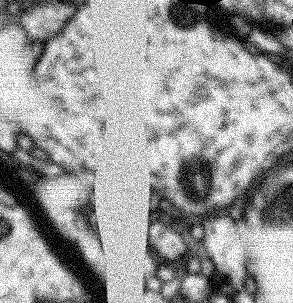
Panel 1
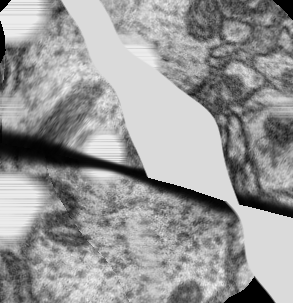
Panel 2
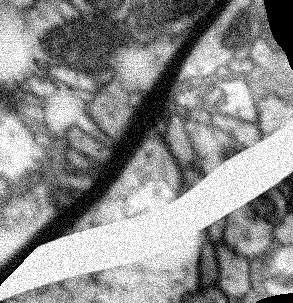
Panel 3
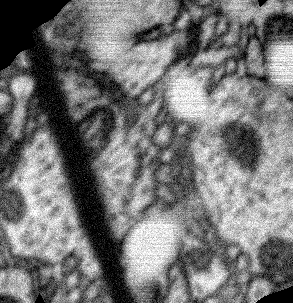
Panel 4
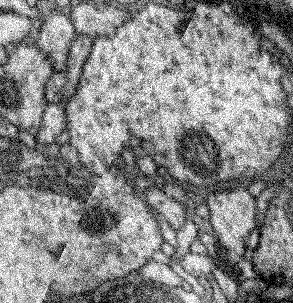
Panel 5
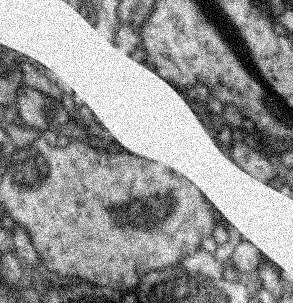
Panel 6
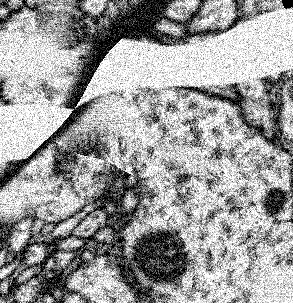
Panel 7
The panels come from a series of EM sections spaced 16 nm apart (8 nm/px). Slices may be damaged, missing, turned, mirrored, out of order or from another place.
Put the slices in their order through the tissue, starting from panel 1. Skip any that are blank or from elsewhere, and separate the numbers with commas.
1, 6, 2, 4, 5, 3, 7

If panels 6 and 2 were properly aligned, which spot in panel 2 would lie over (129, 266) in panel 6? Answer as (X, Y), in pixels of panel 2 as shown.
(39, 64)

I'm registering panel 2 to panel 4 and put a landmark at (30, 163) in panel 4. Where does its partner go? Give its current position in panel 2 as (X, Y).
(146, 294)

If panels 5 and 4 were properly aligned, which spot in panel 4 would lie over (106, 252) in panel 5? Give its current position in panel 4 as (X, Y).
(266, 115)

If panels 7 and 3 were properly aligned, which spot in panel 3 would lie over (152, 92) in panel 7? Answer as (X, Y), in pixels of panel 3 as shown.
(163, 175)

